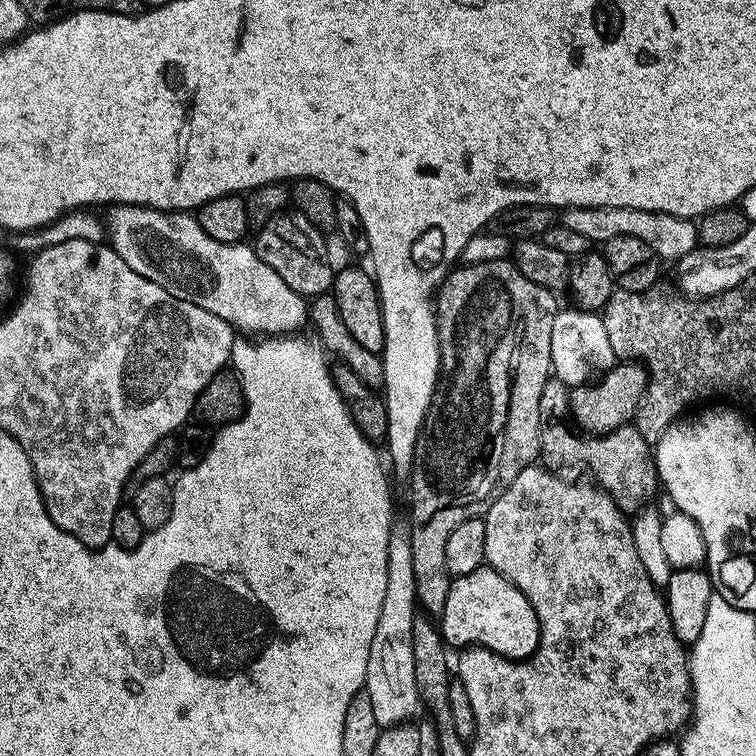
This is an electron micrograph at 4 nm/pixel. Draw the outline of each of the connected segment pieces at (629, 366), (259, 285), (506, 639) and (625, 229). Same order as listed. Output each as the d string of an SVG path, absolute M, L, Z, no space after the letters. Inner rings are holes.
M620 362L609 371L605 371L600 377L601 380L589 382L583 387L573 387L568 398L568 410L570 420L581 433L589 437L609 436L611 432L616 432L620 428L631 425L636 418L636 411L640 409L641 402L644 401L644 395L648 393L650 377L648 369L639 362Z
M112 206L107 209L106 236L110 247L116 251L134 270L134 274L142 274L150 282L162 286L174 298L182 302L190 302L202 310L210 310L218 318L232 325L233 329L244 334L257 332L260 338L279 338L291 336L301 331L303 324L310 320L310 304L305 297L299 296L282 278L277 271L270 270L262 258L258 258L255 247L247 243L223 244L214 242L206 230L202 230L199 219L186 212L163 212L157 208L134 208L131 206Z
M487 566L469 576L453 579L438 628L445 645L459 650L485 648L513 662L530 660L540 649L540 619L530 598L526 598L526 594L522 594L522 590L502 574Z
M573 208L563 213L561 225L585 235L594 244L605 245L620 237L632 237L654 250L661 261L676 264L700 246L699 227L695 221L680 220L661 212L630 210L629 208Z

